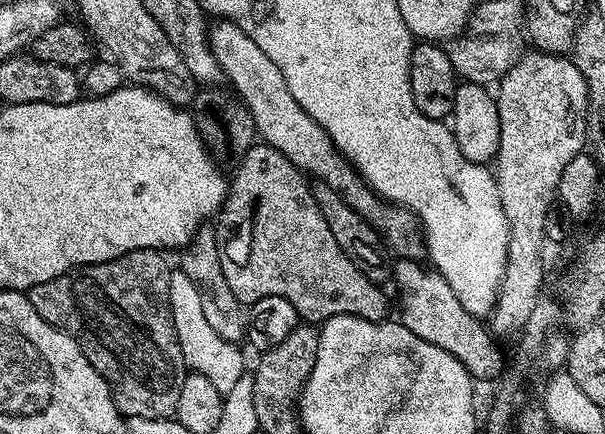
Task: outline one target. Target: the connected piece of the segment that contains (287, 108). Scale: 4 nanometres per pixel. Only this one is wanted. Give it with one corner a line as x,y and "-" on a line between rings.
222,19
216,20
214,24
210,26
207,42
226,80
229,83
231,81
239,92
238,100
251,113
256,134
266,144
281,151
281,155
285,155
285,159
289,159
304,174
335,189
360,216
375,227
392,254
395,252
400,258
422,258
425,238
419,218
402,205
388,203
377,196
375,190
359,176
355,166
336,149
331,136
307,114
297,99
293,99
285,83
285,75
281,75
277,63
273,63
273,59
269,59
269,55
265,55
265,51
261,51
261,47
257,47
257,43
253,43
245,31
241,31
241,27

